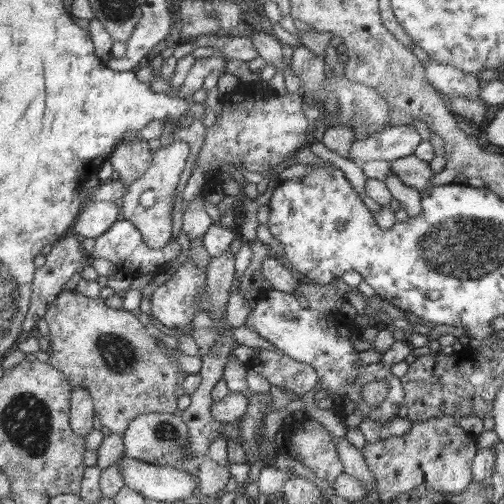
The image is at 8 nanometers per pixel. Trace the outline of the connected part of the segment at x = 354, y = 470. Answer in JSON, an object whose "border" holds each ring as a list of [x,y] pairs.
{"border":[[[346,437],[337,440],[337,452],[344,464],[344,472],[354,475],[358,480],[364,483],[366,494],[372,494],[375,488],[375,476],[367,467],[362,450],[356,448]]]}

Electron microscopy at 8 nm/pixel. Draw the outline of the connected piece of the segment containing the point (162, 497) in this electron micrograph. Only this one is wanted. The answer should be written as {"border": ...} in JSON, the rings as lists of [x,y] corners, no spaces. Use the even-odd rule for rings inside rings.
{"border":[[[124,456],[119,464],[125,486],[140,493],[146,500],[175,503],[194,495],[193,490],[198,488],[196,478],[182,469]]]}

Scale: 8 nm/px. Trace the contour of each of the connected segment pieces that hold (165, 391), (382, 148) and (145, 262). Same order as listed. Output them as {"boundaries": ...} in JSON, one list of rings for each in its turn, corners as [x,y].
{"boundaries":[[[[62,290],[43,319],[50,327],[48,363],[61,369],[72,386],[83,386],[90,393],[95,416],[112,433],[123,434],[132,421],[141,415],[154,412],[174,414],[178,402],[178,396],[174,396],[174,388],[188,375],[179,368],[176,361],[181,352],[168,348],[154,336],[148,336],[142,330],[142,324],[138,322],[136,314],[130,314],[124,309],[108,308],[100,297],[94,299],[77,291]]],[[[412,124],[388,125],[364,140],[353,141],[345,157],[357,166],[370,160],[393,161],[410,156],[422,141]]],[[[118,219],[104,234],[95,238],[93,252],[88,259],[103,258],[116,265],[117,271],[126,276],[140,277],[142,275],[158,275],[166,270],[168,263],[180,254],[180,244],[170,241],[164,248],[150,248],[142,238],[141,232],[127,220]]]]}

